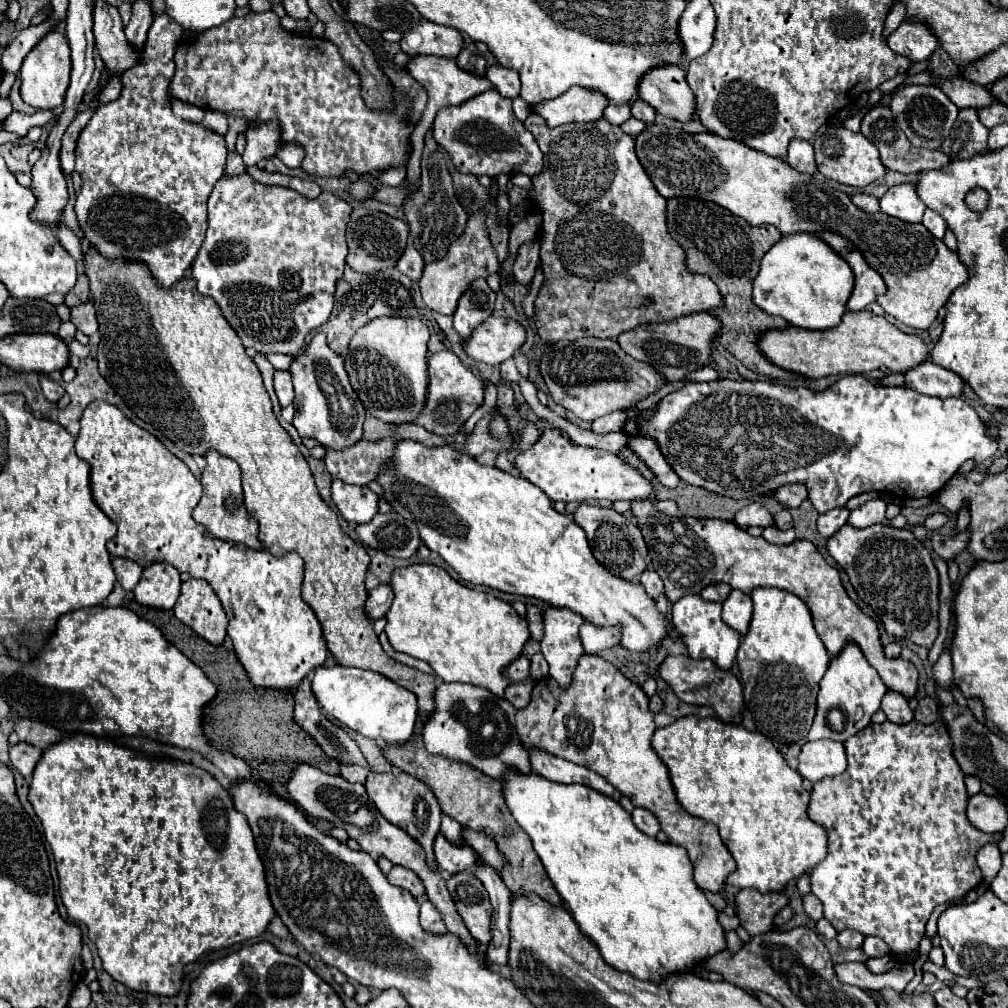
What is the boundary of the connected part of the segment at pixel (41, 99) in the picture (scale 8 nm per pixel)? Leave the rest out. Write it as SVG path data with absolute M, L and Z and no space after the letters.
M49 31L49 35L45 35L41 39L41 43L37 47L33 47L33 51L25 57L23 65L21 65L21 97L27 105L37 107L37 109L55 109L59 105L63 105L65 101L65 93L69 87L69 75L71 75L71 57L69 57L69 43L65 39L65 35L61 35L59 31Z

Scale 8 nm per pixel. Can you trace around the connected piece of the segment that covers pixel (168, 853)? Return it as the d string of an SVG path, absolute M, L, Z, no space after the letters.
M71 733L43 751L29 785L29 803L33 805L37 817L41 819L45 840L49 843L51 853L55 857L57 873L59 873L59 895L63 905L67 907L69 919L87 925L89 939L97 945L99 957L103 961L103 969L113 979L125 983L135 991L147 991L155 995L175 995L181 987L183 967L187 963L193 963L205 951L231 947L235 943L259 937L267 929L271 917L275 915L267 893L263 863L259 859L255 839L245 815L241 815L233 807L231 793L199 765L173 759L167 755L163 757L147 755L143 751L123 747L113 741L105 741L101 737Z

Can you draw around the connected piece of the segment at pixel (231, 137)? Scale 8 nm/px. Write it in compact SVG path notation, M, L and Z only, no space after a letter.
M229 117L229 131L225 135L225 143L227 143L227 149L229 151L235 153L235 137L237 137L237 133L243 133L247 127L249 127L249 121L247 119Z

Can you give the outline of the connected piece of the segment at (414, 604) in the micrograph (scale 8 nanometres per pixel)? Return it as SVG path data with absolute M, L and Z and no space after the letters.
M427 563L399 567L397 571L393 571L389 579L389 587L393 587L393 603L385 615L387 619L385 633L395 651L401 651L431 663L433 671L445 683L449 681L461 681L461 683L473 683L473 685L479 683L481 687L487 687L495 695L499 697L503 695L509 681L501 675L501 669L519 657L523 645L529 639L527 621L521 619L509 603L497 597L491 597L483 591L469 589L459 581L455 581L443 567L427 565Z

